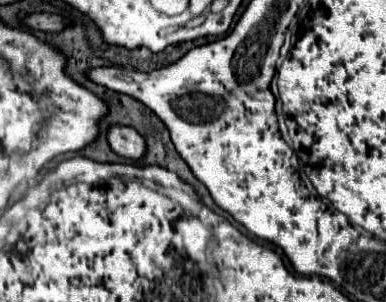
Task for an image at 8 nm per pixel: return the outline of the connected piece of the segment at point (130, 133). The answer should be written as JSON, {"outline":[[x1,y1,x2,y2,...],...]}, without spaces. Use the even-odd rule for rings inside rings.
{"outline":[[113,124,107,130,107,140,113,152,117,152,119,156,139,160,145,154,145,140,141,140,141,134,137,134,135,128]]}

